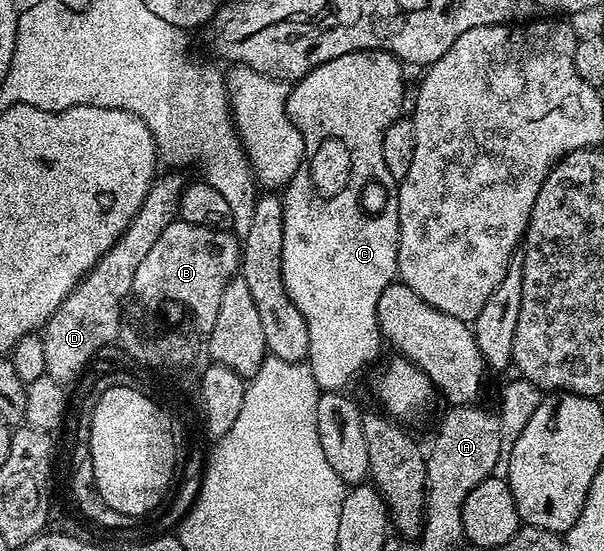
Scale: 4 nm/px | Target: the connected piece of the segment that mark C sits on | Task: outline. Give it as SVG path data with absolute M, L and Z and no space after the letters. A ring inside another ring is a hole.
M372 50L370 52L350 52L341 58L333 58L321 66L317 66L309 74L290 85L287 94L287 113L295 124L295 129L303 136L303 161L293 174L291 183L286 185L281 199L283 202L283 241L281 242L281 274L285 282L285 290L301 310L305 322L309 326L309 354L307 360L311 373L320 390L343 390L347 383L374 358L381 345L379 319L377 318L377 302L381 294L390 284L396 283L399 270L399 190L397 181L389 169L385 167L385 158L381 154L381 142L385 138L385 130L393 121L400 119L403 108L403 71L404 65L390 52Z

